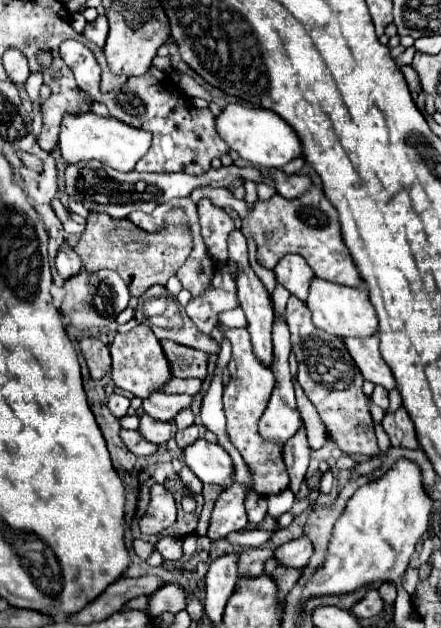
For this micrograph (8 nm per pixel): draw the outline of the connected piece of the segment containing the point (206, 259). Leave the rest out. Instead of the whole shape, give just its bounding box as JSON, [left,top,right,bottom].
[129,197,217,297]

